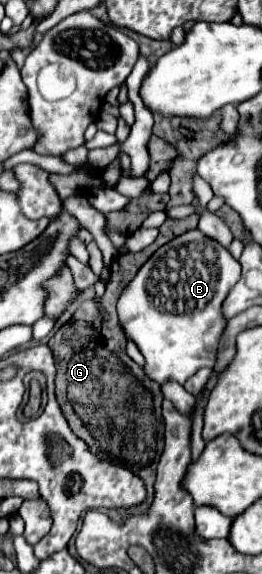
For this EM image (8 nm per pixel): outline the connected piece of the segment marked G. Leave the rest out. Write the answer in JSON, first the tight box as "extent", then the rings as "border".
{"extent":[49,214,199,523],"border":[[[191,214],[183,220],[165,220],[165,224],[159,228],[157,240],[143,248],[141,252],[133,254],[119,254],[113,258],[111,264],[111,280],[107,282],[107,292],[101,298],[103,306],[109,312],[109,320],[105,322],[93,300],[87,300],[79,306],[79,310],[73,314],[73,318],[61,326],[55,336],[51,338],[49,346],[55,356],[57,364],[57,378],[55,378],[55,392],[57,402],[63,410],[63,416],[69,422],[69,428],[73,434],[77,434],[89,450],[101,458],[111,460],[117,464],[123,464],[133,474],[143,478],[145,488],[149,492],[147,502],[143,502],[137,508],[110,510],[109,516],[116,523],[122,523],[125,515],[140,515],[145,513],[154,498],[155,474],[157,474],[157,462],[163,452],[163,416],[161,416],[161,402],[163,392],[161,386],[153,380],[149,380],[141,366],[137,366],[127,354],[125,354],[125,334],[121,332],[115,304],[119,294],[123,292],[123,286],[129,284],[137,270],[147,262],[147,258],[161,248],[165,242],[173,240],[181,232],[189,232],[197,228],[199,214]]]}

